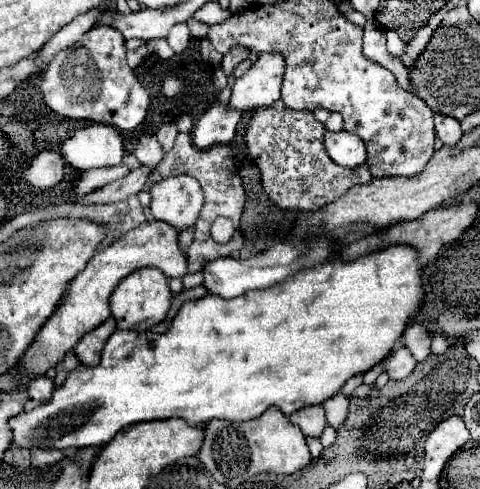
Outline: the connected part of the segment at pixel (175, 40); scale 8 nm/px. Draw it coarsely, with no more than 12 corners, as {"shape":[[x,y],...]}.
{"shape":[[185,22],[175,24],[167,42],[175,52],[189,46],[191,32]]}

